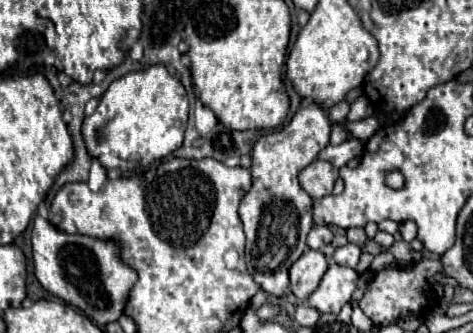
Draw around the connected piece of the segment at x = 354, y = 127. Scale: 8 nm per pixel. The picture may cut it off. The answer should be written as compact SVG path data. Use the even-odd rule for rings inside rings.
M371 116L371 118L367 118L365 122L347 122L347 120L345 120L343 126L345 126L355 138L359 138L359 140L365 144L365 142L373 136L373 132L377 130L379 124L377 124L377 118Z

